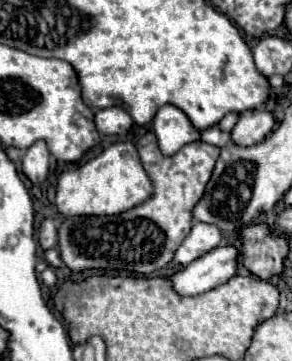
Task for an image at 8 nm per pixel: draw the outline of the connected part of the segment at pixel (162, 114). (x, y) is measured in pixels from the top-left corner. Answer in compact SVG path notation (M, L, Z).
M165 104L157 110L153 118L153 128L159 140L159 150L165 156L177 154L185 144L199 140L199 130L189 122L189 118L171 104Z

